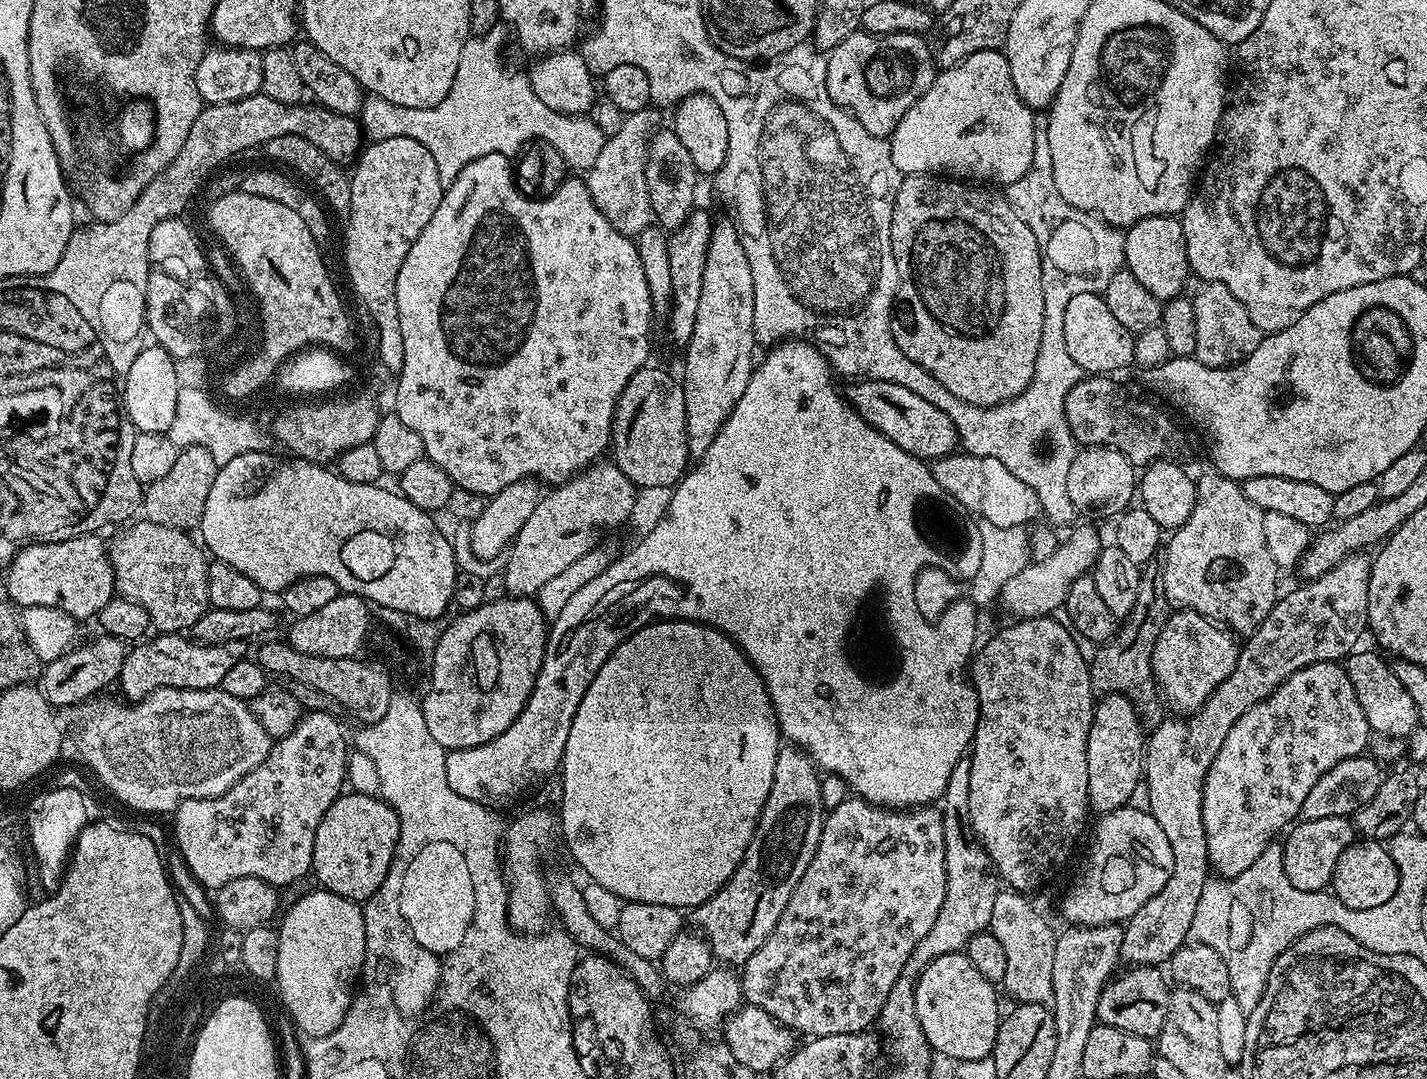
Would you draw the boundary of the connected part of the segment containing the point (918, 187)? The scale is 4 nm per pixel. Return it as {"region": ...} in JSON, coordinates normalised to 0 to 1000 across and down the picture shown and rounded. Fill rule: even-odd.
{"region":[[[636,161],[631,166],[631,175],[625,196],[624,209],[624,224],[626,243],[629,247],[629,265],[628,266],[628,281],[625,291],[625,312],[638,335],[646,339],[653,348],[669,369],[674,369],[674,373],[693,378],[697,374],[704,374],[710,371],[713,365],[722,358],[726,342],[727,324],[730,317],[730,298],[732,297],[732,273],[730,272],[730,243],[729,242],[730,223],[724,209],[720,208],[712,192],[701,182],[698,176],[690,172],[682,172],[670,165],[659,165],[656,161]]]}

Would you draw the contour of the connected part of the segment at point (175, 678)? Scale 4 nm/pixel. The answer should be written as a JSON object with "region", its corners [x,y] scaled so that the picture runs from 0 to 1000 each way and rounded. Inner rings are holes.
{"region":[[[109,588],[96,596],[93,601],[95,601],[93,604],[92,601],[87,609],[83,631],[83,638],[87,640],[86,648],[90,651],[102,649],[109,638],[132,638],[133,639],[153,638],[156,628],[158,628],[159,623],[163,617],[167,617],[167,614],[174,607],[174,598],[170,593],[156,595],[155,597],[142,597],[135,595],[129,588]]]}

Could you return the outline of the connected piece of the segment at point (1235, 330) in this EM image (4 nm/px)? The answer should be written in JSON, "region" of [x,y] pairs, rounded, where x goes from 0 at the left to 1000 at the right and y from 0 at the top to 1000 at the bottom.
{"region":[[[844,261],[840,264],[838,274],[835,275],[837,284],[837,303],[838,316],[837,324],[837,334],[842,339],[849,341],[861,341],[863,337],[869,337],[886,316],[886,309],[879,302],[876,291],[873,291],[873,284],[859,269],[858,263]]]}

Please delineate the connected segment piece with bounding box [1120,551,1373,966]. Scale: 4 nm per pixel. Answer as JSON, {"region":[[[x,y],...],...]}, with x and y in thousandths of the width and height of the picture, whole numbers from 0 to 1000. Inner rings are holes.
{"region":[[[958,511],[947,512],[940,521],[938,521],[929,532],[920,538],[916,538],[912,542],[896,553],[894,561],[887,569],[884,580],[882,580],[871,594],[869,605],[866,611],[867,620],[889,619],[889,630],[882,634],[877,627],[870,625],[860,627],[858,631],[845,647],[842,655],[837,660],[817,665],[810,675],[807,676],[802,695],[802,714],[800,727],[804,729],[804,752],[817,769],[817,777],[820,780],[820,788],[823,788],[823,806],[820,806],[820,814],[803,840],[800,840],[787,857],[788,868],[785,878],[786,891],[793,895],[816,895],[821,891],[821,885],[833,870],[834,854],[837,854],[837,843],[840,843],[840,832],[842,832],[845,817],[848,814],[847,789],[845,788],[845,769],[842,766],[842,732],[845,725],[845,717],[848,714],[848,706],[856,695],[856,688],[859,688],[859,680],[862,680],[862,673],[876,658],[882,651],[884,651],[904,625],[918,617],[921,614],[935,612],[941,613],[951,600],[953,589],[957,586],[959,577],[959,540],[961,531],[962,516]]]}

